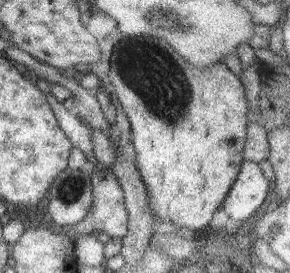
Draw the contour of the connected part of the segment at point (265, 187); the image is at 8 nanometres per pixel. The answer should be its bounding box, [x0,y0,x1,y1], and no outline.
[221,160,272,222]

